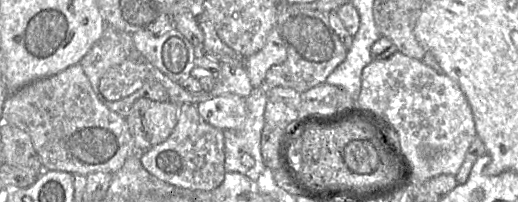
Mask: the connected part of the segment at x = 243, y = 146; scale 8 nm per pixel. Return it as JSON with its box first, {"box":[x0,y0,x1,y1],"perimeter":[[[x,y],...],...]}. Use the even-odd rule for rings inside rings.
{"box":[224,87,267,181],"perimeter":[[[254,87],[246,98],[247,116],[241,127],[224,130],[224,168],[256,181],[266,169],[261,154],[261,133],[265,125],[264,112],[267,87]]]}

